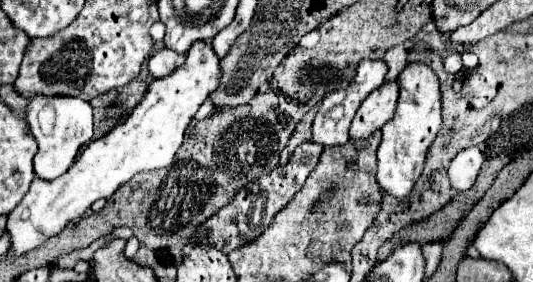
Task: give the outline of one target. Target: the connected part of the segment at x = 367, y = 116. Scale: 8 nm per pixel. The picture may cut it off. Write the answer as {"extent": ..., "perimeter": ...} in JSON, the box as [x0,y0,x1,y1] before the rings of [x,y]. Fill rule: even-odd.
{"extent":[350,84,398,140],"perimeter":[[[382,84],[374,94],[370,94],[358,108],[354,122],[350,126],[350,140],[366,140],[370,134],[380,130],[392,116],[398,100],[398,84]]]}

